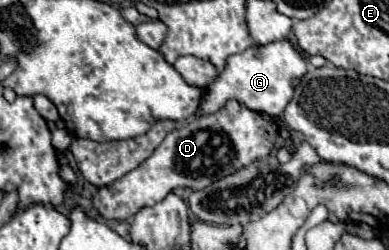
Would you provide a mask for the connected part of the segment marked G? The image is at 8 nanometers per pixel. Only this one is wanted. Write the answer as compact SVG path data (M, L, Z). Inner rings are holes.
M290 39L272 41L268 45L252 45L244 53L232 55L228 59L224 71L206 88L203 93L200 111L204 115L216 113L224 107L226 101L236 99L244 107L260 113L268 113L280 117L284 107L290 103L294 95L294 87L304 77L308 61L304 55L290 43Z

